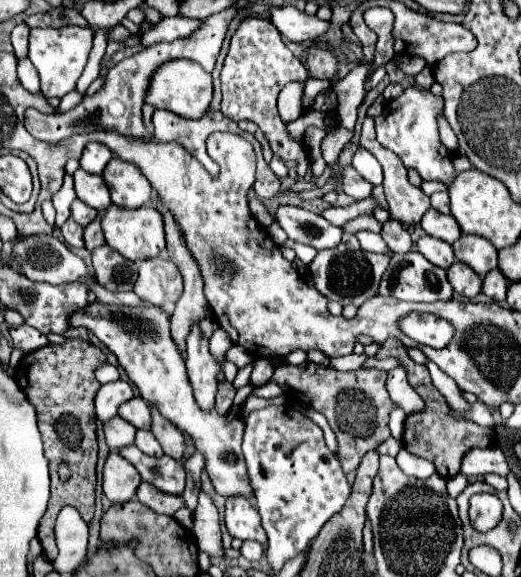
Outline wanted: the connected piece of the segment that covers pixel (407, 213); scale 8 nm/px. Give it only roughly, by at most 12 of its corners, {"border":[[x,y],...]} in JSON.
{"border":[[373,119],[363,121],[361,147],[383,167],[389,217],[417,225],[429,197],[409,183],[399,157],[379,145]]}

